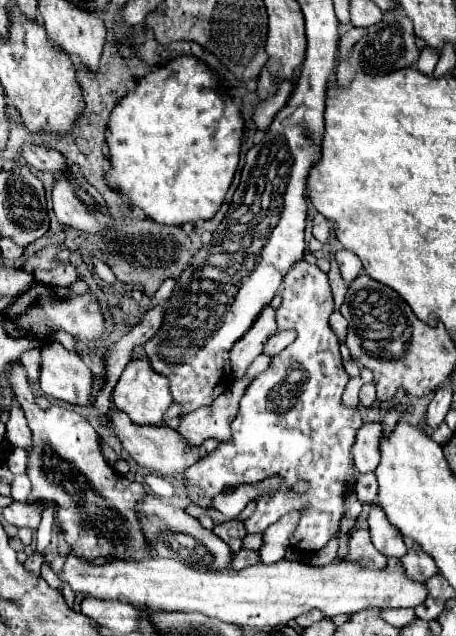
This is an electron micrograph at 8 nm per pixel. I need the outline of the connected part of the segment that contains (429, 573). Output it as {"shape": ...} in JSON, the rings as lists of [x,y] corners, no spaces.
{"shape":[[[414,544],[408,550],[408,554],[402,558],[402,566],[404,566],[404,572],[408,574],[408,578],[412,578],[414,582],[426,582],[428,578],[432,578],[438,572],[434,560],[418,544]]]}

